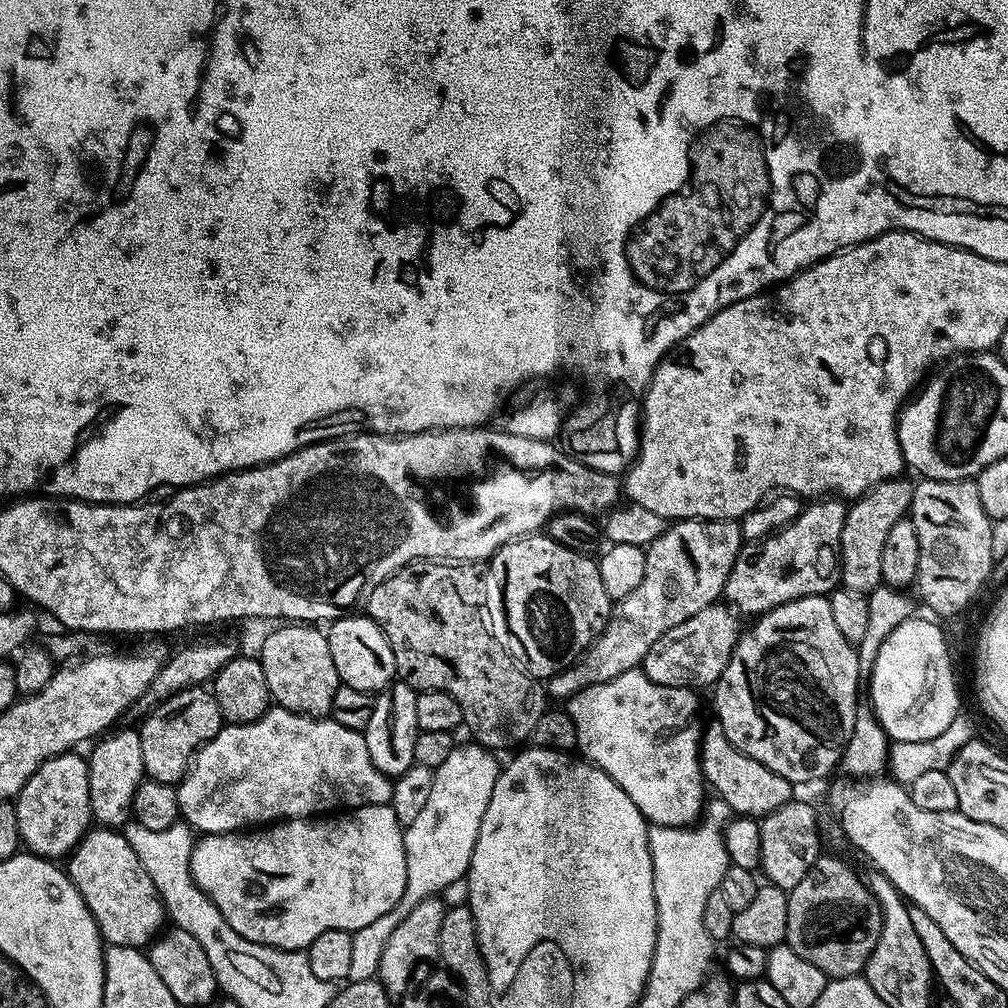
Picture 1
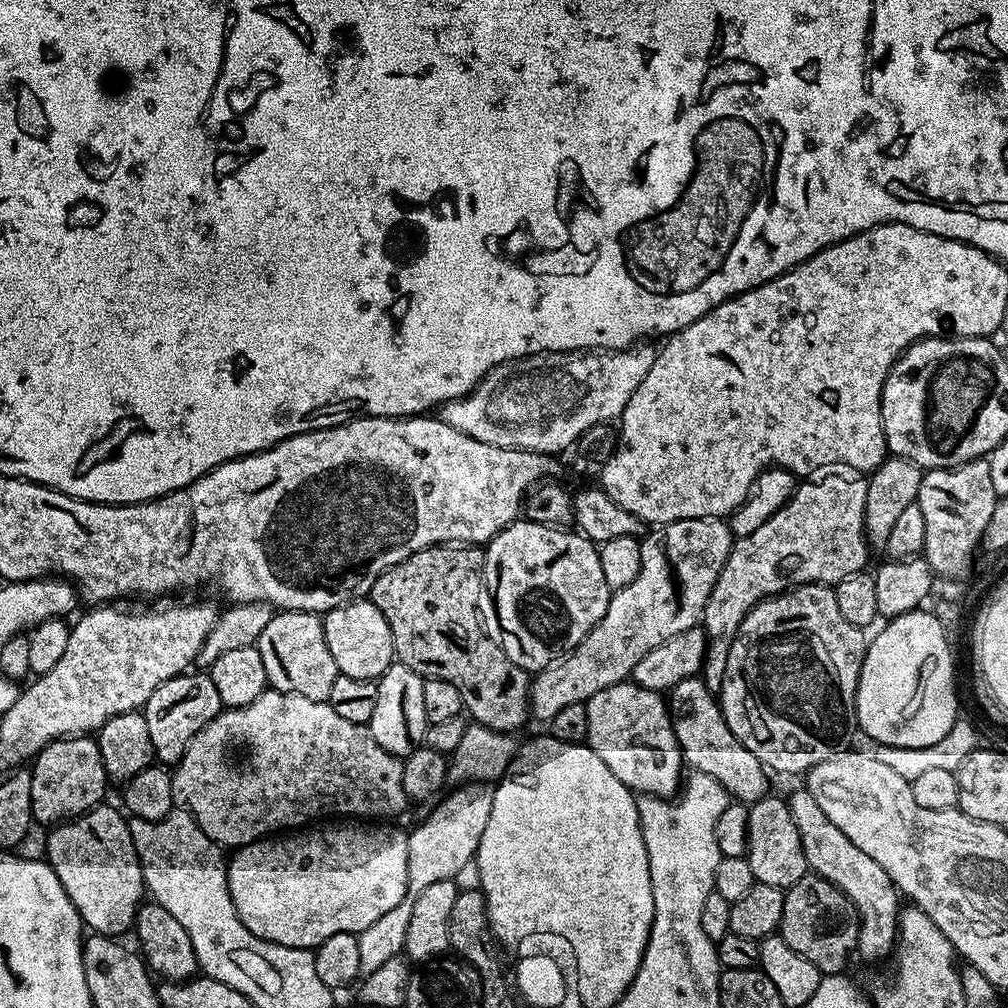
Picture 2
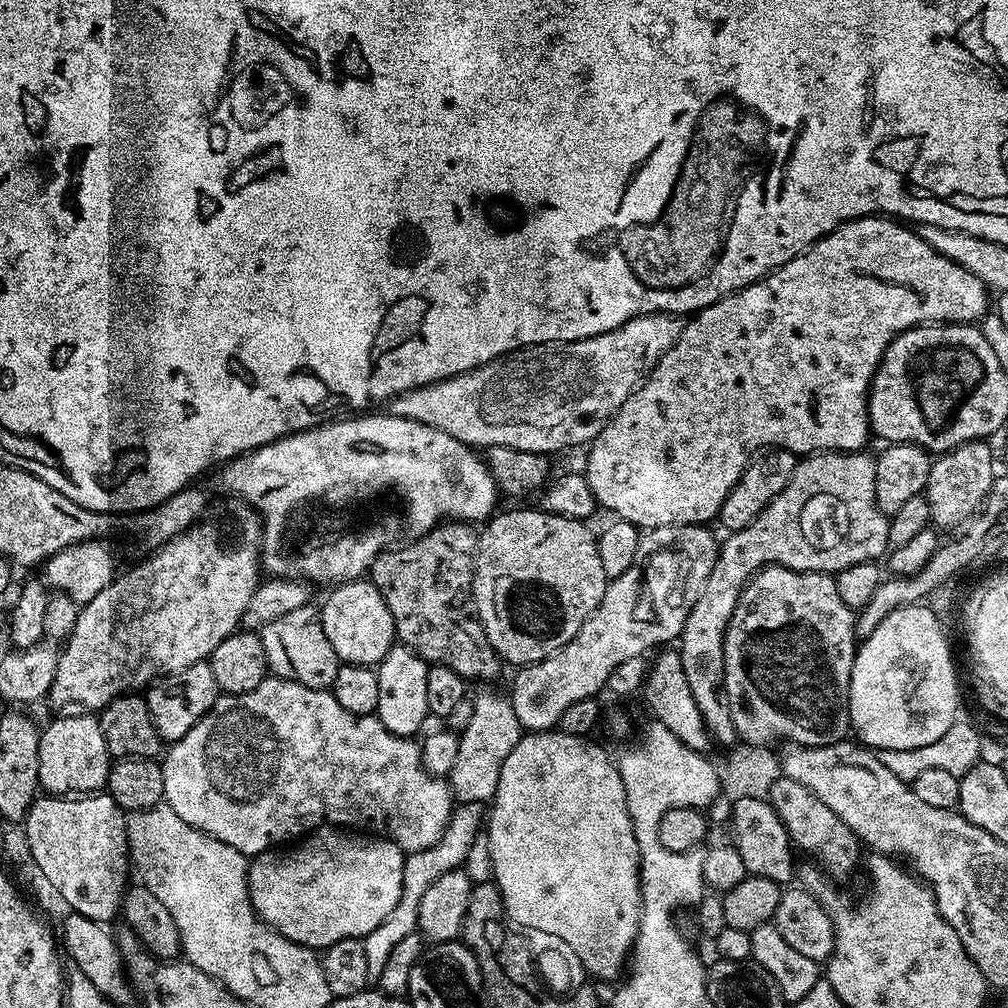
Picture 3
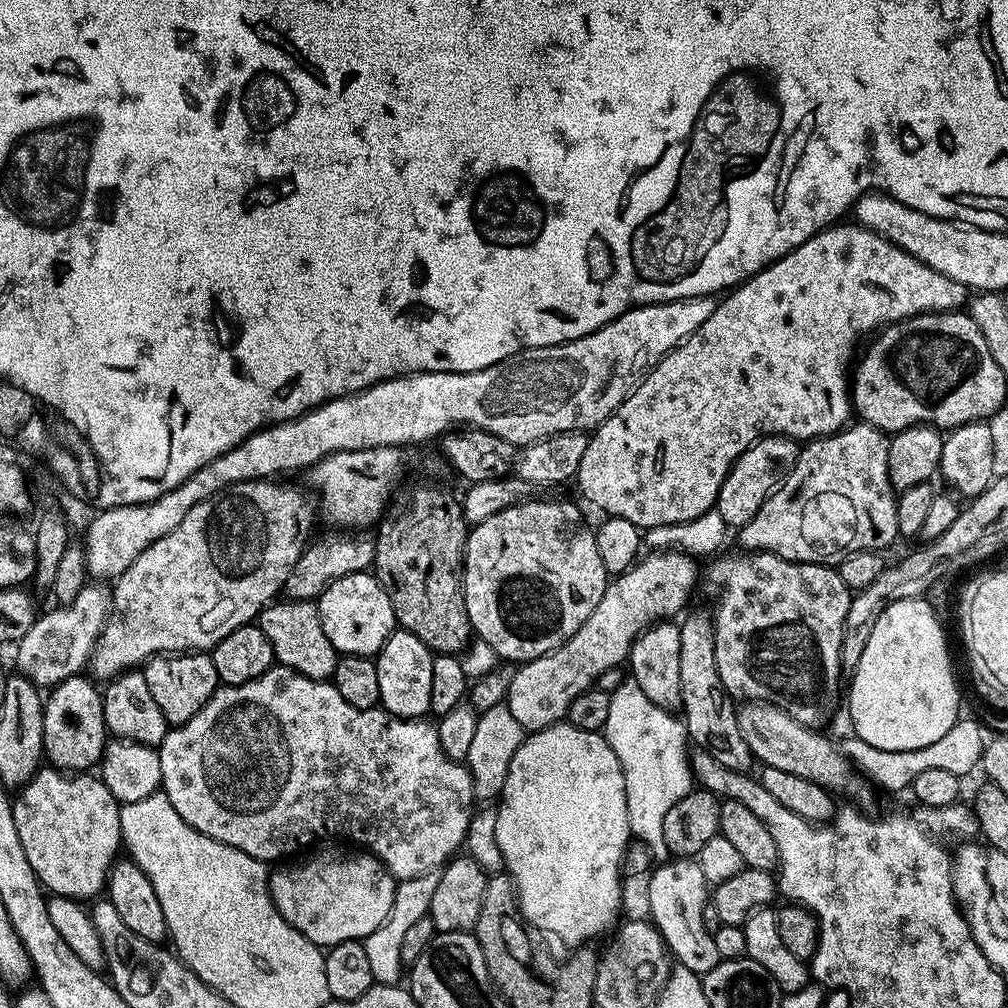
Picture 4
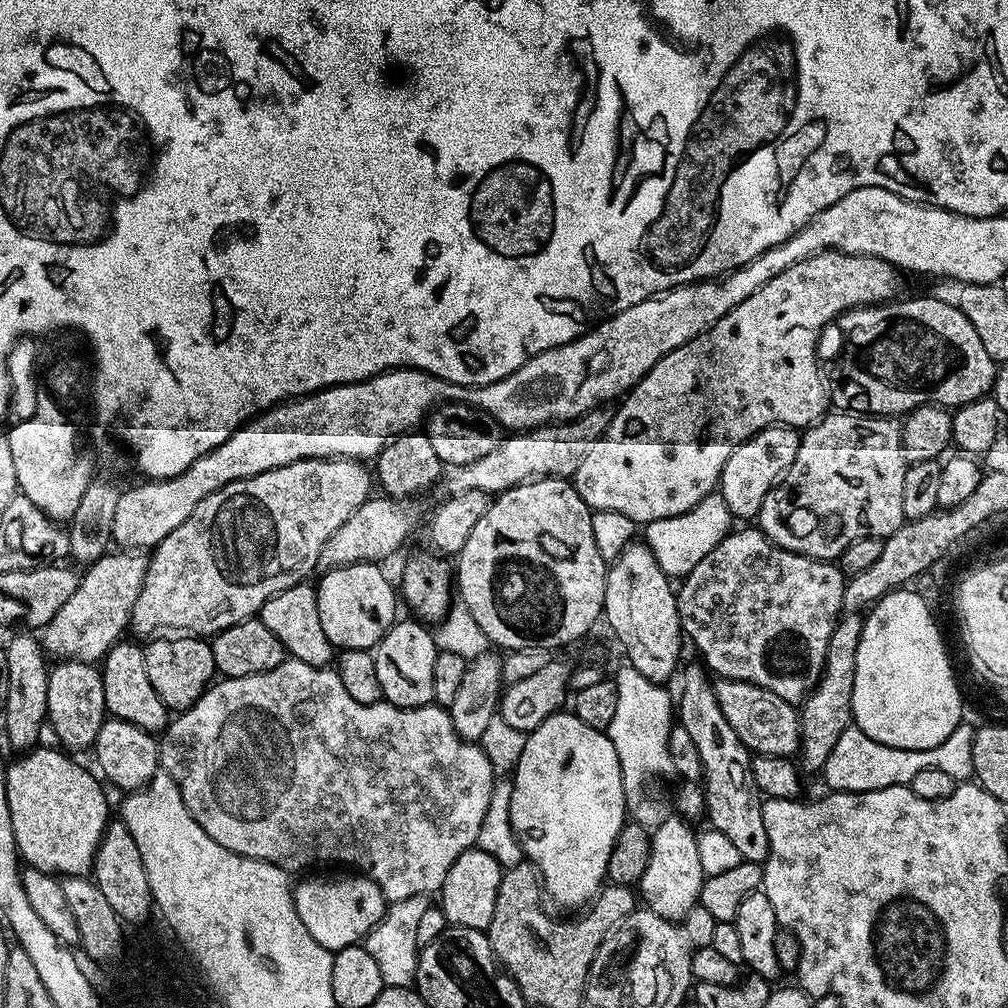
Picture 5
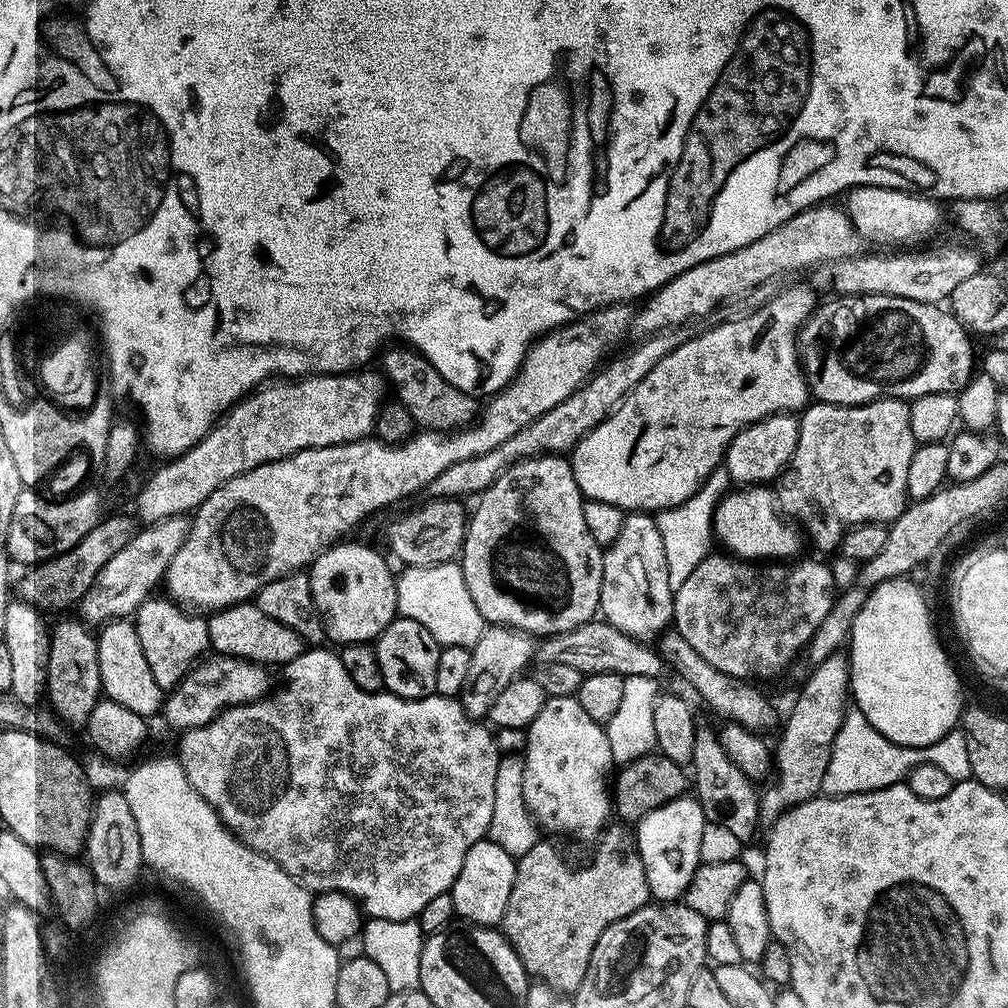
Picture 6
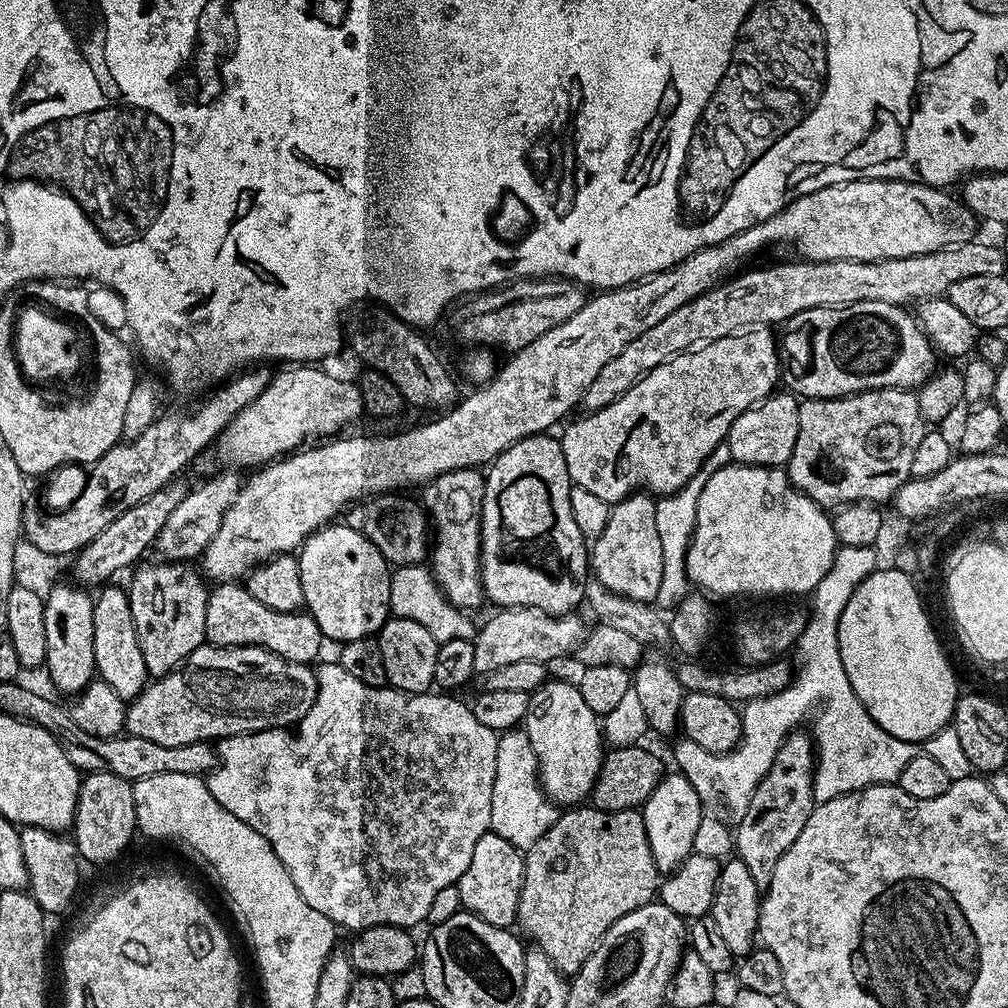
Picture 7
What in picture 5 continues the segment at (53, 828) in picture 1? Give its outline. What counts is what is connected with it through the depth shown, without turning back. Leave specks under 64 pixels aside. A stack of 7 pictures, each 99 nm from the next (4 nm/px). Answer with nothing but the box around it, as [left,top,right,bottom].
[47,660,106,749]

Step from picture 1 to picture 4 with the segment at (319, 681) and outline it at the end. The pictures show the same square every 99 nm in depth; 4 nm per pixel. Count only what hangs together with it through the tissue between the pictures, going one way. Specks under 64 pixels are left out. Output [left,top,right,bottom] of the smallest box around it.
[258,599,338,681]

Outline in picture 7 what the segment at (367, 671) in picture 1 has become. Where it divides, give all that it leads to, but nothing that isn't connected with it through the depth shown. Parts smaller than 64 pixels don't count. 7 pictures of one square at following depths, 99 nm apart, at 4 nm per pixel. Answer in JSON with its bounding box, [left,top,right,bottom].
[298,522,392,641]

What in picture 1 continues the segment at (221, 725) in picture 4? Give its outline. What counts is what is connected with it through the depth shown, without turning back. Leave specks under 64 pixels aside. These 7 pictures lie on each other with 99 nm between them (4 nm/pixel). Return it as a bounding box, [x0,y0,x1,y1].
[175,706,392,836]

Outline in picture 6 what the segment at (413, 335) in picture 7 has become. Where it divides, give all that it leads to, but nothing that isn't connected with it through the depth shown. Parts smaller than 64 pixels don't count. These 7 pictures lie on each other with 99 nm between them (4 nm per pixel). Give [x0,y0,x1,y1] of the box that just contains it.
[379,346,482,432]

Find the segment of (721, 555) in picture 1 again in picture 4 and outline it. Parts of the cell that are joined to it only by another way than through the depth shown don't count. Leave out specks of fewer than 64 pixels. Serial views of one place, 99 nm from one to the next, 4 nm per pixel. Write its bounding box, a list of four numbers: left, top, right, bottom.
[506,550,697,732]

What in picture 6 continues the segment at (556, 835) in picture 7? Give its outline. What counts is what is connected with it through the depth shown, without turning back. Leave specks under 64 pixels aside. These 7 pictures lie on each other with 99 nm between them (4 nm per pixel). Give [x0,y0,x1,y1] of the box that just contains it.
[502,826,650,994]

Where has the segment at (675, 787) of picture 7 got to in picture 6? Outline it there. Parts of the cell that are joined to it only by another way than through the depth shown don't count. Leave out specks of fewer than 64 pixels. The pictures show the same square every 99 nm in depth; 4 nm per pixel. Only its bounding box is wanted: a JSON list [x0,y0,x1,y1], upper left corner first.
[634,794,705,902]

